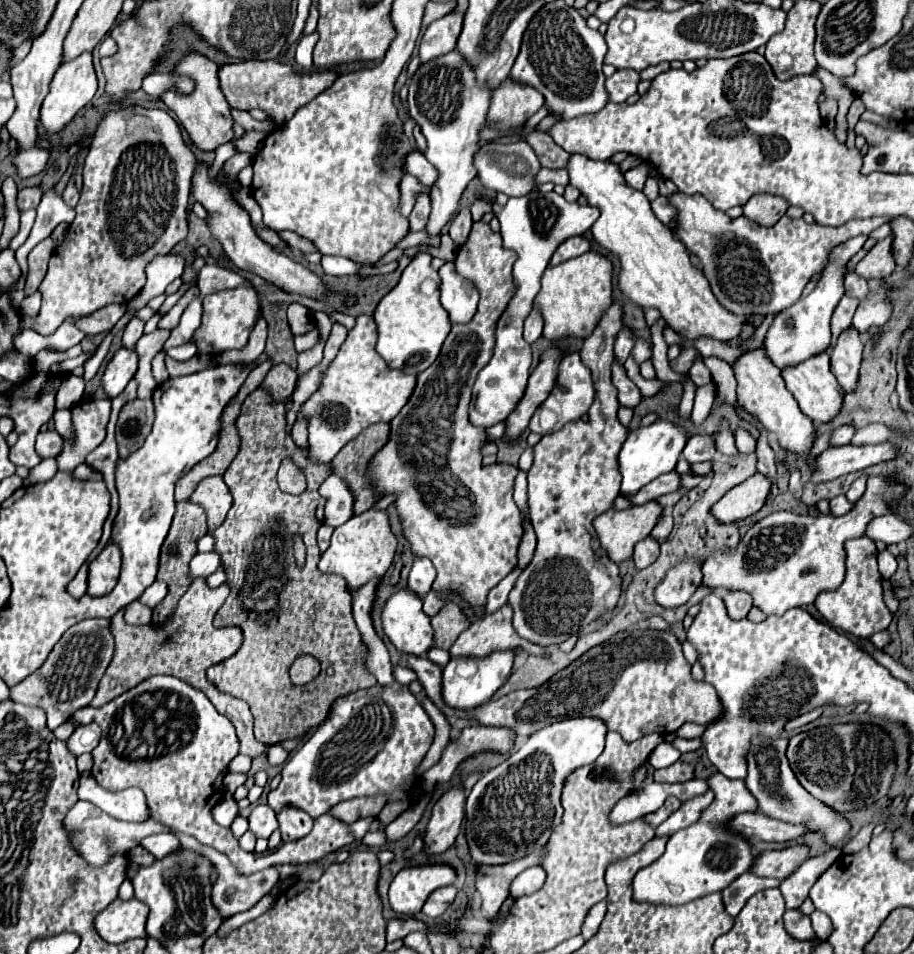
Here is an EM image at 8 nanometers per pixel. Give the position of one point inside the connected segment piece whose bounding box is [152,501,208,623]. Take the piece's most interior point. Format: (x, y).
(189, 524)

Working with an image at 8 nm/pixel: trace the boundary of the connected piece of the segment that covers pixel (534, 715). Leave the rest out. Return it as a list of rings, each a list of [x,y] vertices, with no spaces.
[[[632,629],[632,631],[620,631],[612,635],[608,641],[600,643],[598,647],[586,651],[582,657],[578,657],[574,663],[558,671],[546,685],[514,691],[508,693],[496,701],[484,703],[482,707],[474,707],[474,711],[454,711],[454,707],[446,707],[442,703],[442,667],[432,663],[426,657],[412,657],[406,655],[408,667],[418,675],[418,681],[422,683],[428,699],[438,705],[438,709],[446,717],[464,717],[478,721],[480,725],[494,725],[494,727],[510,727],[520,737],[528,737],[534,731],[558,721],[558,719],[570,719],[570,717],[598,717],[608,723],[610,731],[616,731],[622,735],[626,743],[632,743],[648,733],[674,733],[684,723],[700,723],[710,725],[722,717],[722,703],[718,699],[716,689],[706,681],[694,681],[692,679],[692,665],[684,659],[680,641],[670,631],[654,631],[654,629]]]

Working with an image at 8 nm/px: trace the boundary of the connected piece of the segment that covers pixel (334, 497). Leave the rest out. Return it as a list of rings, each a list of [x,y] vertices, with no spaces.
[[[335,474],[325,479],[318,492],[325,500],[324,522],[330,527],[338,527],[348,521],[353,513],[354,497],[346,499],[346,481]]]

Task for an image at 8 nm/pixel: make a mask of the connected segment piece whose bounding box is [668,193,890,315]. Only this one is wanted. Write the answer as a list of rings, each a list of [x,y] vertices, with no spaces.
[[[676,193],[676,195],[670,195],[668,199],[670,199],[670,203],[674,203],[674,207],[678,209],[678,215],[680,215],[680,225],[678,225],[676,237],[686,245],[686,249],[690,253],[694,253],[698,259],[702,259],[702,271],[704,271],[706,279],[710,281],[714,295],[728,311],[734,311],[736,315],[774,315],[774,313],[780,313],[782,309],[794,305],[802,297],[802,291],[804,291],[806,283],[812,279],[812,275],[820,273],[826,267],[830,251],[836,245],[840,245],[856,235],[874,231],[882,223],[890,221],[888,217],[868,217],[868,219],[848,221],[840,227],[824,227],[818,223],[806,223],[804,219],[782,217],[776,225],[762,227],[762,225],[746,219],[744,215],[738,219],[730,219],[724,211],[714,209],[700,195],[688,197],[688,195]]]

